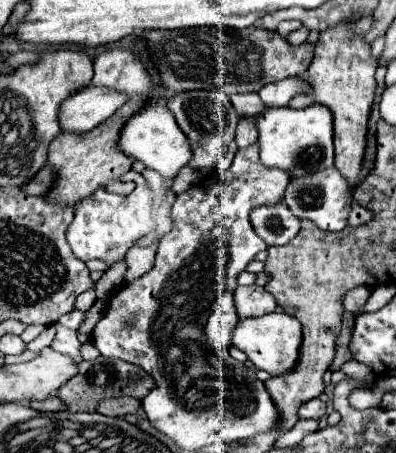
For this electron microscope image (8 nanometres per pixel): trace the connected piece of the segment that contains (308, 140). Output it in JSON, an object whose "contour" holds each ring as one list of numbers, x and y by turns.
{"contour":[[313,103,305,109,265,109,257,115,261,163,267,167,281,167,291,175,303,175,333,165,333,115,331,109]]}

